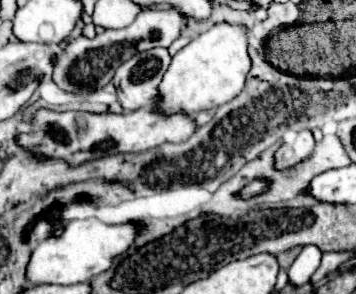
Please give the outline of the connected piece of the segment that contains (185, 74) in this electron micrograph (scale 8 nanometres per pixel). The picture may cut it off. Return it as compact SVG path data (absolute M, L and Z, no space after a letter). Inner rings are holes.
M228 22L216 24L172 58L172 64L160 82L160 110L166 114L194 114L200 110L218 108L228 100L234 100L244 90L244 80L250 68L252 60L248 56L248 28Z

